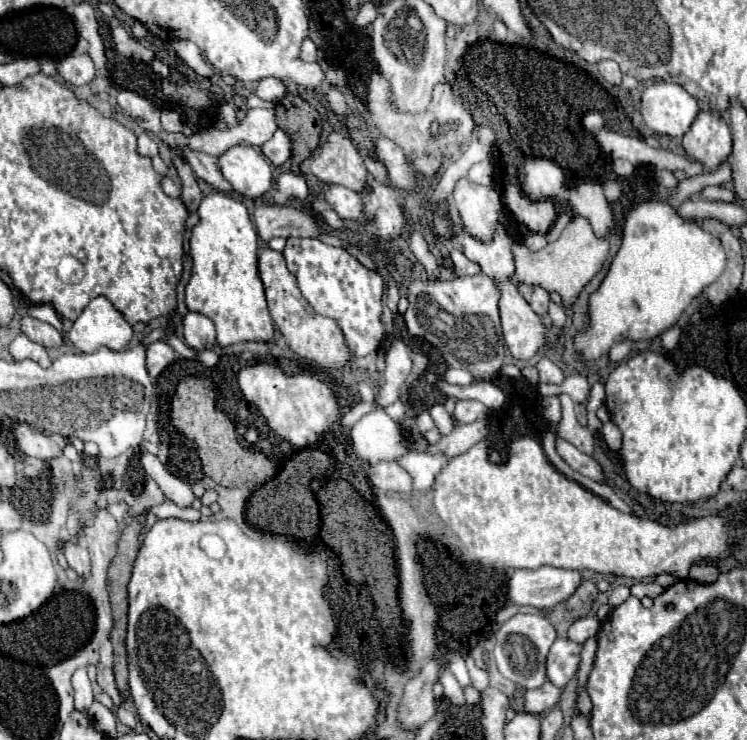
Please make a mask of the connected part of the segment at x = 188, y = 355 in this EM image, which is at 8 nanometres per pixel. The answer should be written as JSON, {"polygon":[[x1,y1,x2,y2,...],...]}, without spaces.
{"polygon":[[170,334,167,336,166,341,181,358,184,359,196,359,197,353,193,349,189,348,183,341,181,341,175,334]]}

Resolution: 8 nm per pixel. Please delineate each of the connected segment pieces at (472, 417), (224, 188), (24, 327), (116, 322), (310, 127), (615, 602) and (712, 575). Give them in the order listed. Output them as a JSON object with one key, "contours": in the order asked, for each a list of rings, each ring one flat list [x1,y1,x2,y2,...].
{"contours":[[[458,400,456,402,456,408,454,408,454,418,460,424,470,424,470,422,476,422,476,420,486,420,488,412,490,410,484,404,480,404,480,402]],[[182,150,182,156,192,166,192,170,196,172,196,176,202,178,206,184,210,184,214,190,220,190,220,192,230,194,230,196,238,196,230,188,230,184,226,184,224,176,218,172,216,158,208,156,208,154,202,154,202,152,192,152,192,150]],[[22,316,20,330,22,330,22,334,26,334,30,340,42,344,44,348,58,348,64,344,62,334,54,326,40,322,36,318,30,318,30,316]],[[98,296,82,310,66,336,80,352,94,352,102,346,120,352,132,338,132,326,104,296]],[[286,94,280,100,280,128,290,136,292,158,298,164,306,160,318,146,318,112,302,98]],[[616,586,616,588,610,592,610,600,608,600,610,608,620,606,628,596,630,596,630,588,628,588,628,586]],[[696,564,690,568,690,578,696,582,714,582,718,576,718,568,714,564]]]}

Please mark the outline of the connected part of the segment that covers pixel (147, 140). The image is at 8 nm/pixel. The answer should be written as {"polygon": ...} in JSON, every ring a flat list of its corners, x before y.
{"polygon":[[140,134,138,136,138,154,140,156,156,156,158,154,158,144,154,138,150,138,148,134]]}

